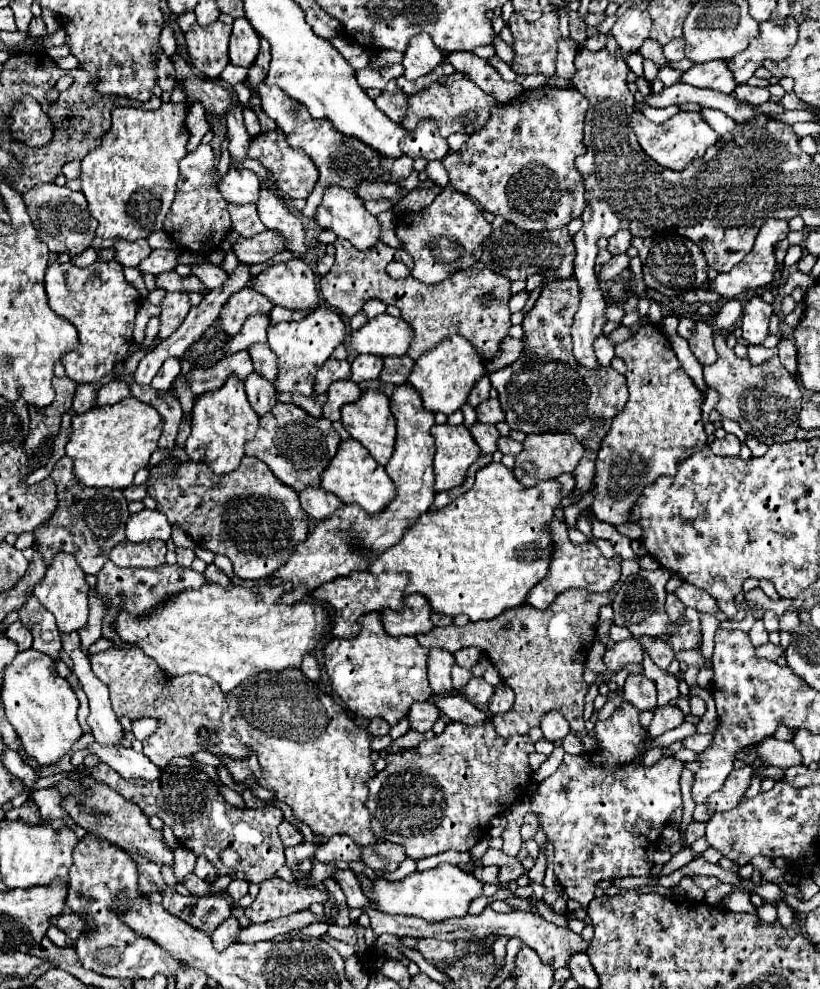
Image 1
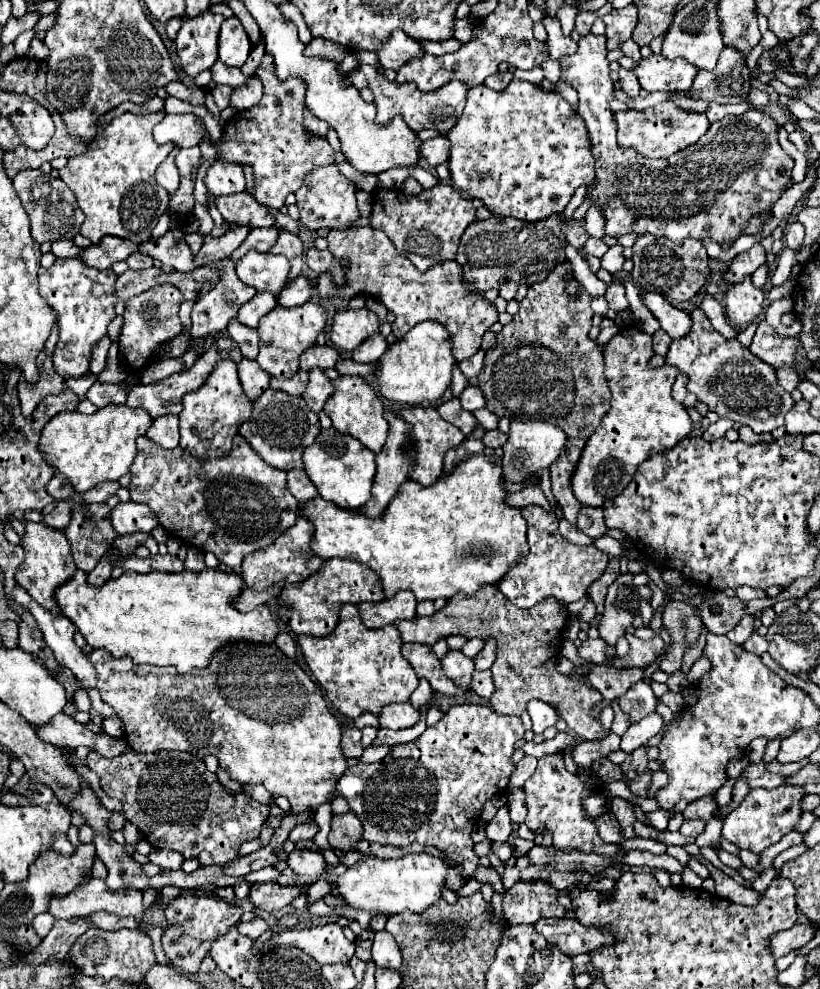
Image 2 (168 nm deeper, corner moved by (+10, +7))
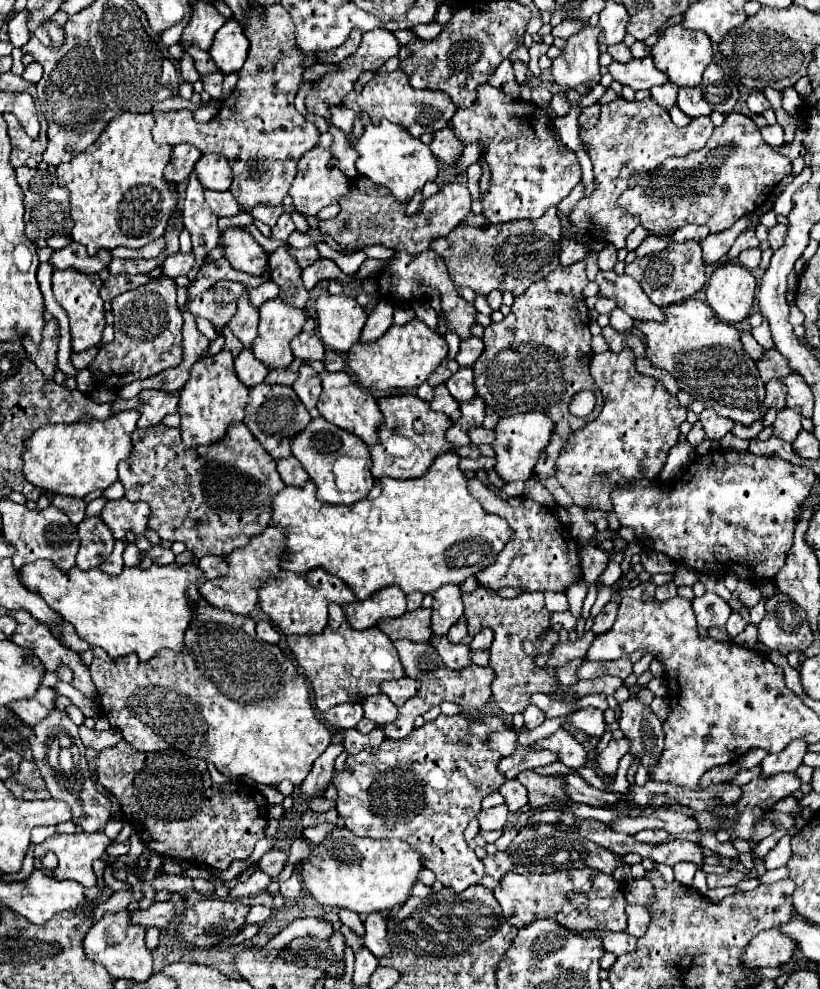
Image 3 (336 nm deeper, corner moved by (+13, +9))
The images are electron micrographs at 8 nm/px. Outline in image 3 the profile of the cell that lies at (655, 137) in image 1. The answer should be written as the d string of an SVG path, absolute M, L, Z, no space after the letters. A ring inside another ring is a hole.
M617 98L601 106L599 122L589 130L579 130L579 138L587 144L587 154L593 162L597 188L577 202L569 214L571 224L593 240L605 240L617 246L617 250L625 248L627 236L635 230L635 226L639 226L637 216L627 214L617 206L617 198L629 188L627 180L637 172L653 172L665 158L685 156L703 148L713 134L713 128L715 126L709 116L693 118L689 126L679 128L671 122L669 112L653 98L645 98L643 102L625 102L623 98Z

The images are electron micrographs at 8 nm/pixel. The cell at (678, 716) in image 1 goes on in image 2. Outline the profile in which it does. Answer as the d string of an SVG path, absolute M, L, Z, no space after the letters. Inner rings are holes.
M658 712L648 714L646 718L642 718L640 722L634 722L634 724L628 728L628 732L622 736L620 748L622 748L624 752L632 752L632 750L640 748L642 744L646 744L652 736L656 736L656 734L660 732L662 724L664 724L664 720L662 720L662 716L660 716Z

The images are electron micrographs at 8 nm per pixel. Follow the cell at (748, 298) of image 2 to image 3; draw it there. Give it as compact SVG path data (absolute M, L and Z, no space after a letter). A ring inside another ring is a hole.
M719 264L707 282L705 296L717 318L727 324L741 322L751 314L751 304L755 298L755 278L741 264Z

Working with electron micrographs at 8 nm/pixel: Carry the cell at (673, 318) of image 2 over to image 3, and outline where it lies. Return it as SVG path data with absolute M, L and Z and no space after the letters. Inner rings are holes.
M609 270L609 272L599 272L595 282L599 286L599 296L615 300L617 306L625 310L629 316L637 320L655 320L655 322L661 322L661 318L665 318L661 314L661 308L649 302L639 282L633 280L631 276L627 274L619 276L613 270Z

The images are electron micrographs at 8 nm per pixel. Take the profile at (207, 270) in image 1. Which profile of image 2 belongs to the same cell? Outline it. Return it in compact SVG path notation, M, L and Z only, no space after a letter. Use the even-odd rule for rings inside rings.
M180 228L168 230L162 238L158 240L148 240L140 246L140 252L150 254L152 258L160 260L162 264L172 266L174 270L180 272L192 272L198 268L198 264L194 262L194 254L188 248L188 244L184 242L184 234Z

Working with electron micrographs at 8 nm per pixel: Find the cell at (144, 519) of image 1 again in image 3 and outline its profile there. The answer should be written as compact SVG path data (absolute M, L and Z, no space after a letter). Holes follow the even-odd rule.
M125 498L111 500L101 512L101 520L109 526L115 540L123 540L127 532L143 534L147 530L149 506L145 502L129 502Z

